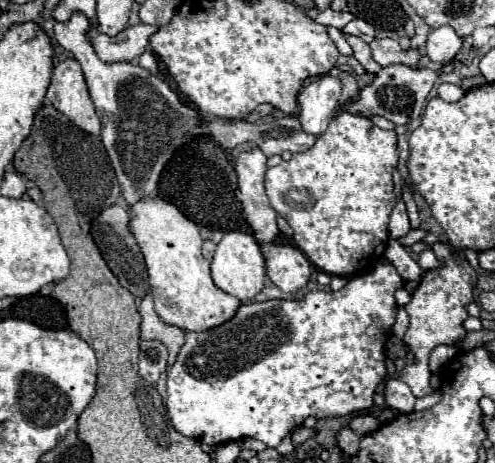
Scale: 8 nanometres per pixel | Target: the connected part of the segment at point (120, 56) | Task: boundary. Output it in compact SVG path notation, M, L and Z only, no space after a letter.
M137 24L125 28L121 34L109 38L107 34L93 36L93 48L103 62L129 62L141 56L149 44L149 36L157 32L157 26Z

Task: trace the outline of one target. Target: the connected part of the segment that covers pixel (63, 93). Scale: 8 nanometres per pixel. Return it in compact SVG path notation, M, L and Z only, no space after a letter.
M75 58L63 60L55 66L51 86L47 90L47 100L87 134L99 134L101 122L93 110L81 64Z

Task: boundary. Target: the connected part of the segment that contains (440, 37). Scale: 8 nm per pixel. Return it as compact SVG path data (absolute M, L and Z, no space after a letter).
M441 26L441 28L435 28L429 32L427 56L433 62L445 64L445 62L453 60L455 54L459 52L459 48L461 48L461 40L451 26Z

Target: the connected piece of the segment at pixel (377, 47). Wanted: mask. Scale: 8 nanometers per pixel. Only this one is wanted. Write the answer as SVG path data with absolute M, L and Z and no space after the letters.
M375 38L369 46L373 50L373 60L383 68L393 66L393 64L419 68L419 58L421 58L419 50L413 50L413 48L403 50L399 42L393 38Z

